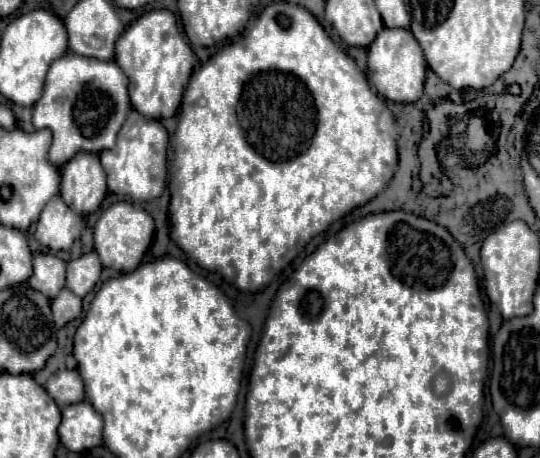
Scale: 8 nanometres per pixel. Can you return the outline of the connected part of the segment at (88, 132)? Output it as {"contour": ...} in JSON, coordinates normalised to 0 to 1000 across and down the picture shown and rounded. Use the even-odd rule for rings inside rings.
{"contour":[[[128,111],[102,129],[91,146],[80,207],[61,234],[61,273],[65,282],[87,277],[98,286],[91,352],[113,365],[150,325],[183,334],[213,321],[217,286],[239,242],[243,225],[235,207],[235,168],[220,155],[220,142],[213,133],[161,129]]]}

